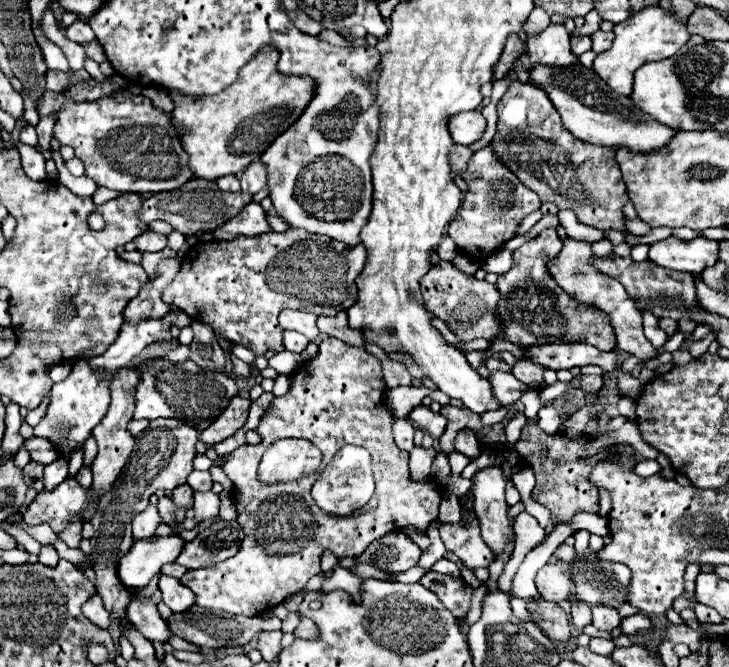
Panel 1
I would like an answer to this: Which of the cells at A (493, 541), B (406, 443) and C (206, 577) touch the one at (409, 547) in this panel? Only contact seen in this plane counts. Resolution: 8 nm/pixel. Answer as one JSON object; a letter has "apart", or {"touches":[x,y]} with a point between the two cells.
{"A":"apart","B":"apart","C":{"touches":[369,544]}}

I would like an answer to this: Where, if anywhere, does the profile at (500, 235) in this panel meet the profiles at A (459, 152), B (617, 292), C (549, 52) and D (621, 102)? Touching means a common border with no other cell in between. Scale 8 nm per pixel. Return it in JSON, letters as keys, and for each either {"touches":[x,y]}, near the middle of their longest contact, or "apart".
{"A":{"touches":[468,164]},"B":"apart","C":"apart","D":"apart"}

